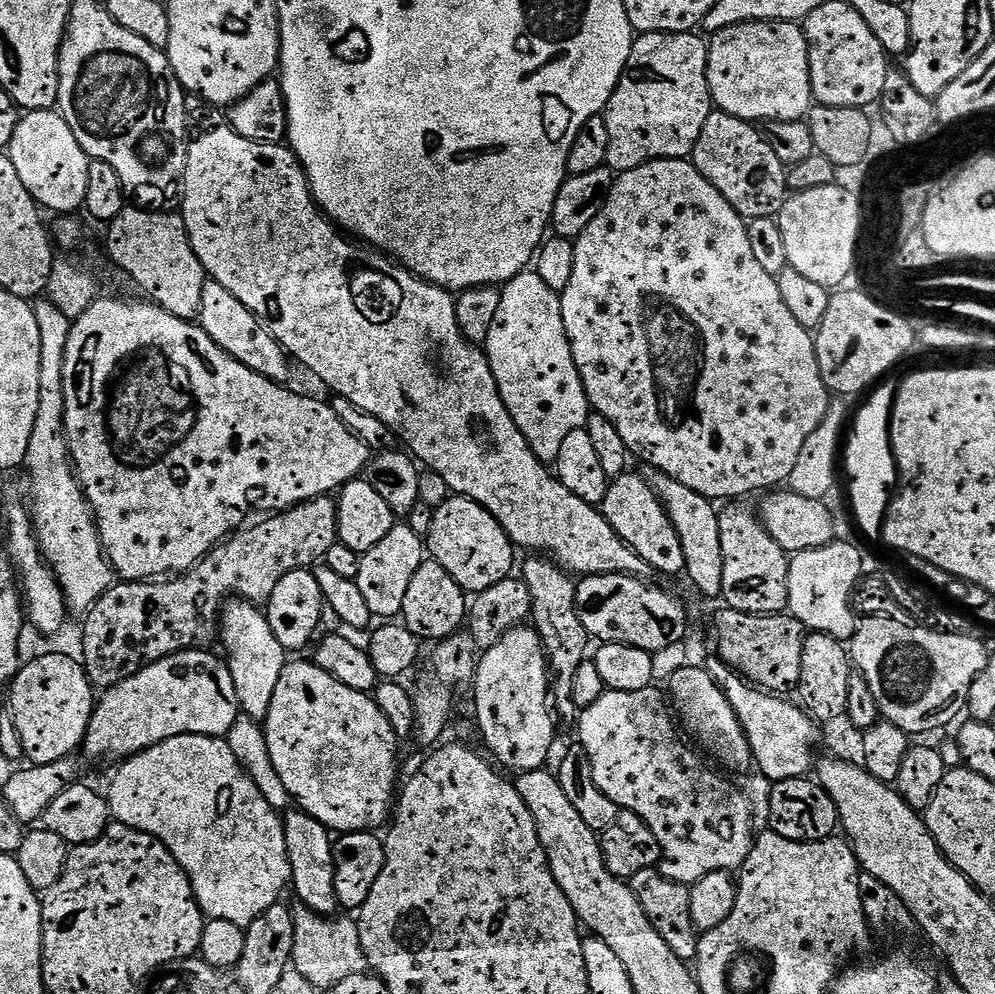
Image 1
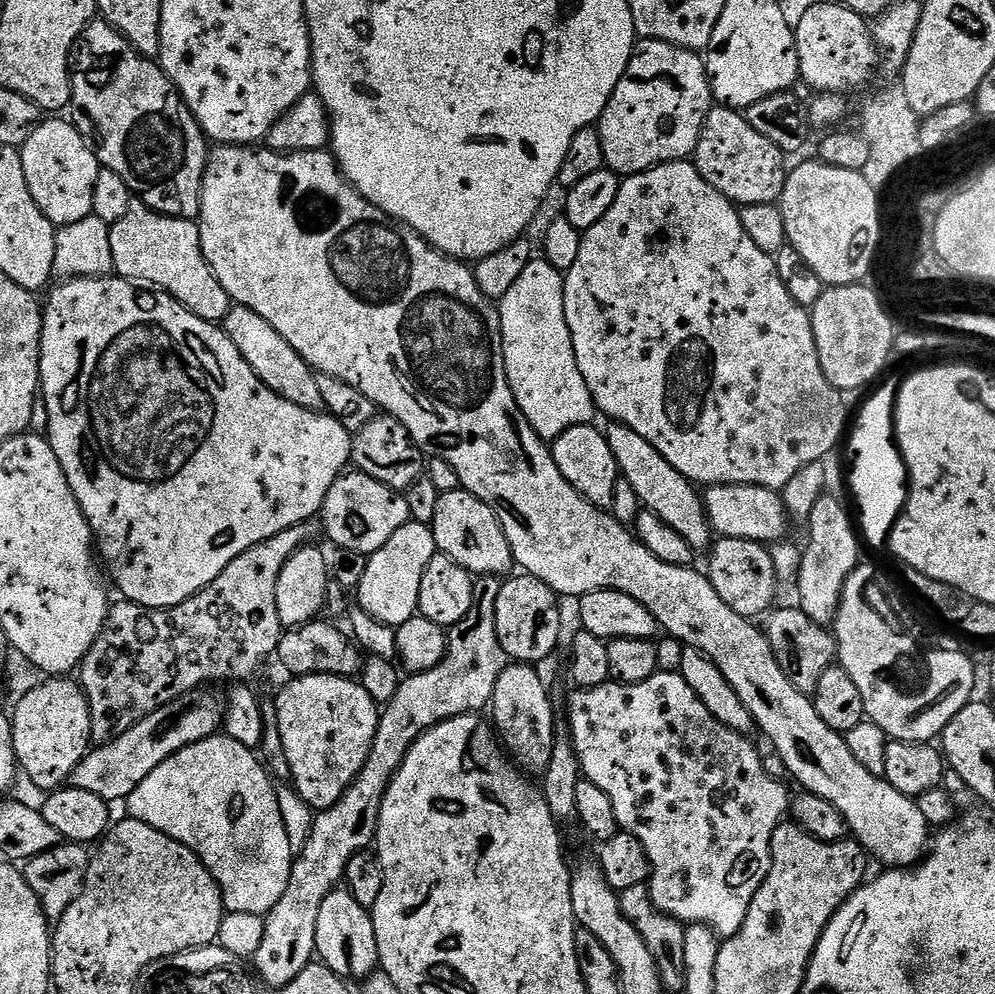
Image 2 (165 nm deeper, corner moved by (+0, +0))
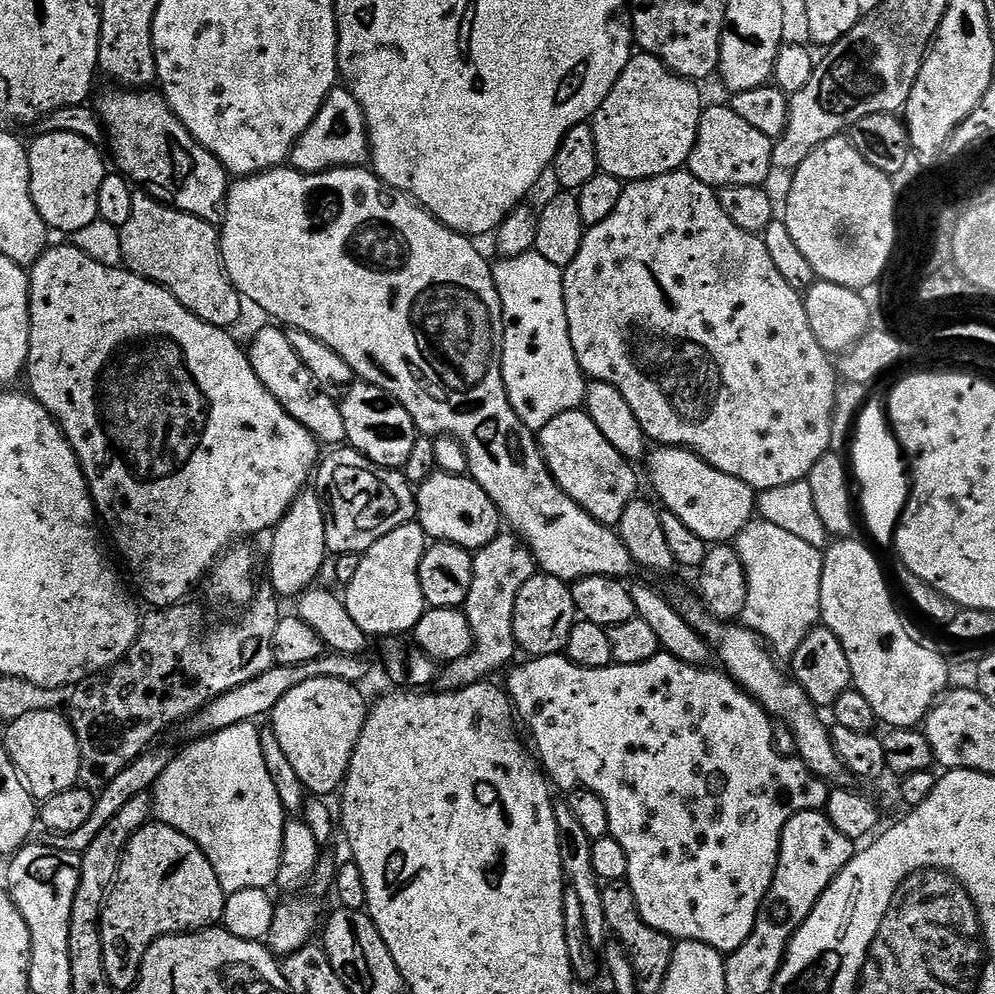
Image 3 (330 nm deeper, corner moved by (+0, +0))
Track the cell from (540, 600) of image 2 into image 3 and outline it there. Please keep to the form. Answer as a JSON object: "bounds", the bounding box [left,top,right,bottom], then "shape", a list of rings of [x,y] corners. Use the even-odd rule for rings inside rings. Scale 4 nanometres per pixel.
{"bounds":[514,574,578,657],"shape":[[[537,574],[518,590],[518,602],[514,602],[514,638],[517,649],[529,657],[554,656],[568,647],[570,630],[578,619],[572,589],[565,581],[547,574]]]}

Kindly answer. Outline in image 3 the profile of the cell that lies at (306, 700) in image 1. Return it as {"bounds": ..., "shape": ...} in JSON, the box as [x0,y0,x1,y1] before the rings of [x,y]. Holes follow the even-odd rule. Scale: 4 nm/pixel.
{"bounds":[270,678,370,797],"shape":[[[314,678],[310,682],[302,682],[302,686],[294,686],[294,690],[290,690],[290,694],[286,694],[286,698],[282,698],[282,702],[278,702],[270,714],[270,730],[278,738],[286,758],[290,758],[290,766],[294,766],[298,778],[313,797],[330,797],[332,791],[335,793],[343,785],[348,774],[354,746],[358,746],[362,726],[370,711],[369,701],[364,701],[360,690],[357,685],[338,678]]]}

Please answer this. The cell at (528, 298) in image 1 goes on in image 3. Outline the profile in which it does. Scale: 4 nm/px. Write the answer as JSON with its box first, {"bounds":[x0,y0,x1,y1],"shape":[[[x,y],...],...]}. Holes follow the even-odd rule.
{"bounds":[492,250,586,430],"shape":[[[535,250],[522,254],[518,258],[497,259],[497,264],[492,268],[492,277],[496,283],[496,289],[500,295],[500,315],[502,317],[502,351],[500,354],[500,369],[504,372],[504,389],[508,395],[508,401],[518,418],[530,429],[539,430],[550,422],[550,418],[558,418],[558,414],[563,412],[575,412],[584,403],[586,395],[586,373],[580,368],[580,363],[576,357],[576,351],[572,345],[572,339],[568,333],[568,319],[566,318],[566,308],[564,306],[564,273],[562,268],[552,262],[548,262],[542,254]]]}

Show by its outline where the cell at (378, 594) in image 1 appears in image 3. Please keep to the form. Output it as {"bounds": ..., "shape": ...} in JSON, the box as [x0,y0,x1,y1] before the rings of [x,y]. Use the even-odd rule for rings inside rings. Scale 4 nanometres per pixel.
{"bounds":[342,522,429,638],"shape":[[[409,522],[378,538],[360,556],[358,570],[343,589],[342,599],[346,610],[350,610],[350,618],[362,626],[369,638],[403,637],[424,617],[426,605],[420,585],[420,563],[429,544],[424,527],[419,522]]]}

